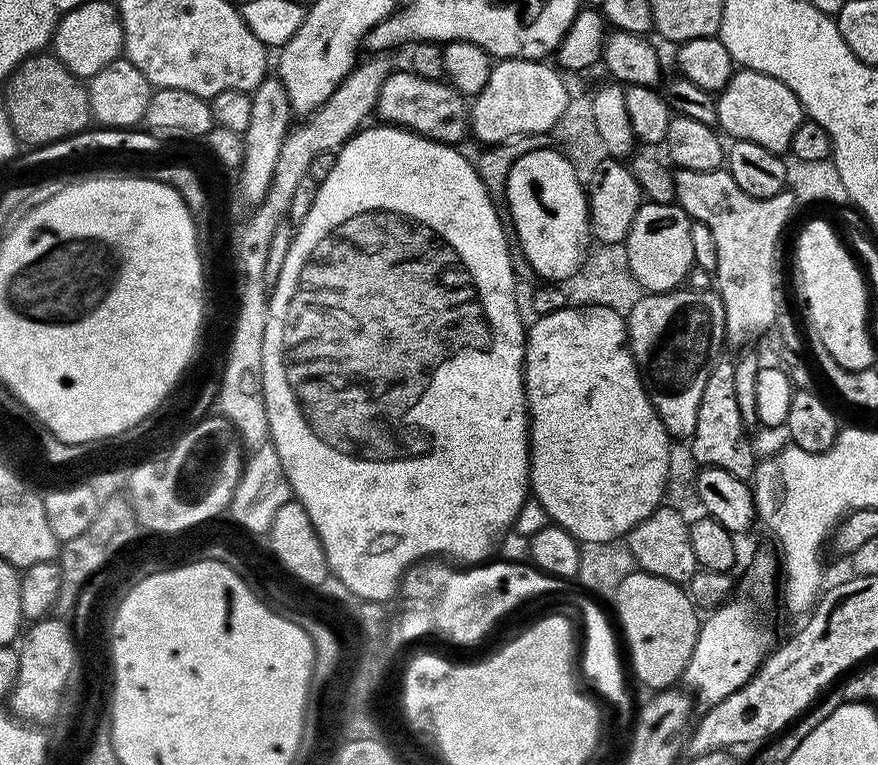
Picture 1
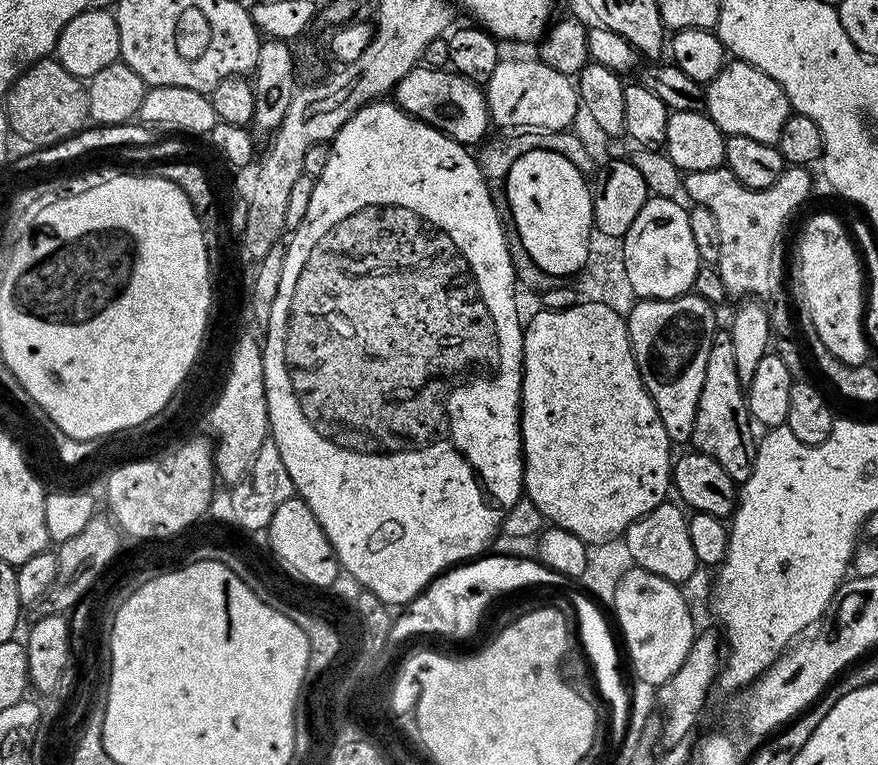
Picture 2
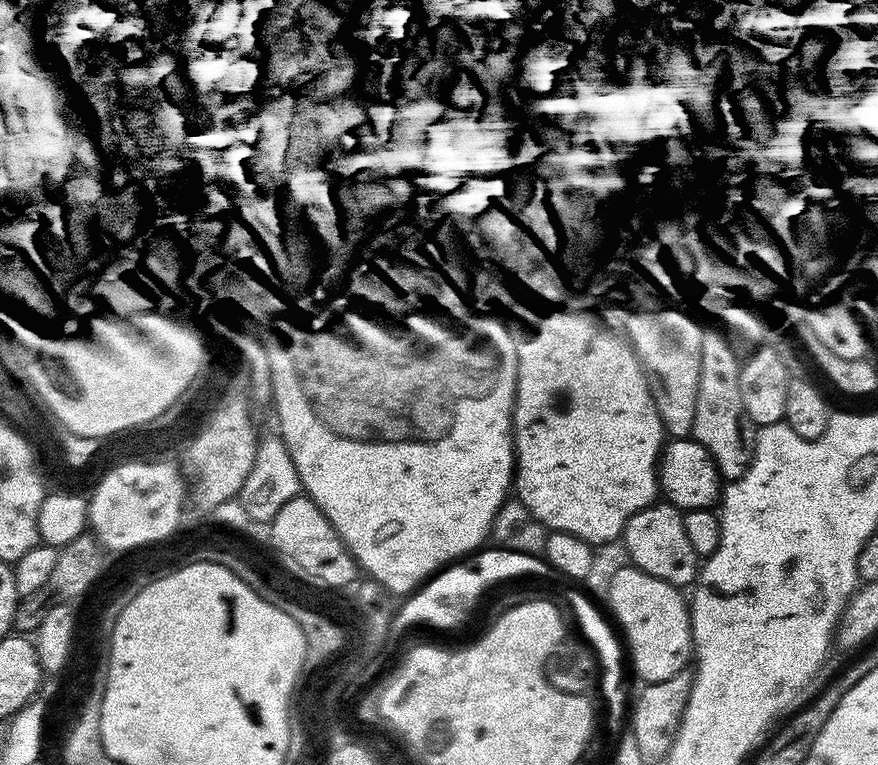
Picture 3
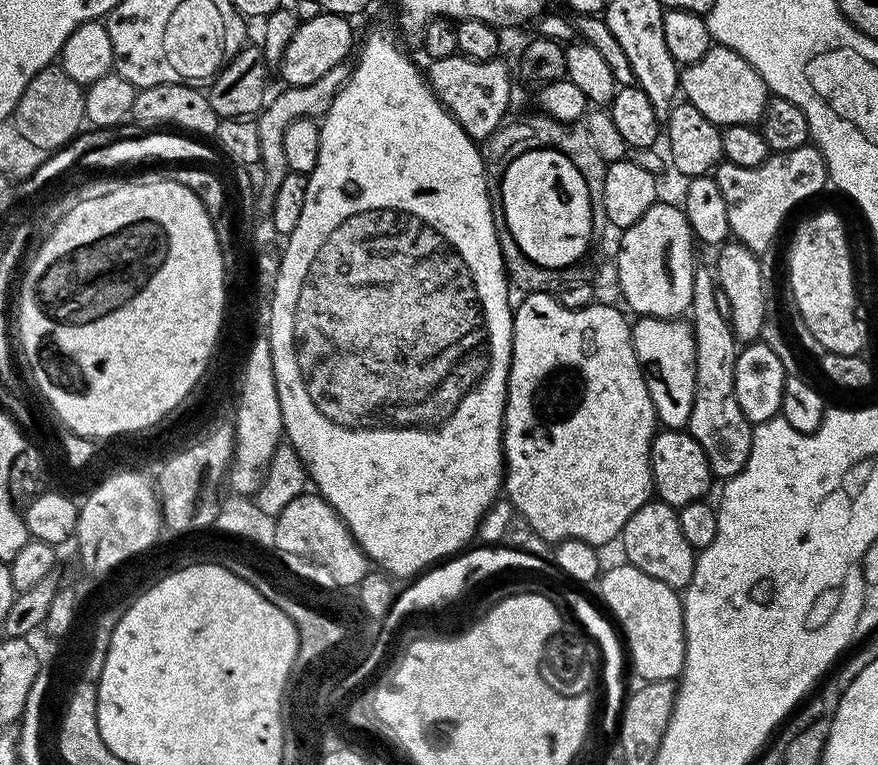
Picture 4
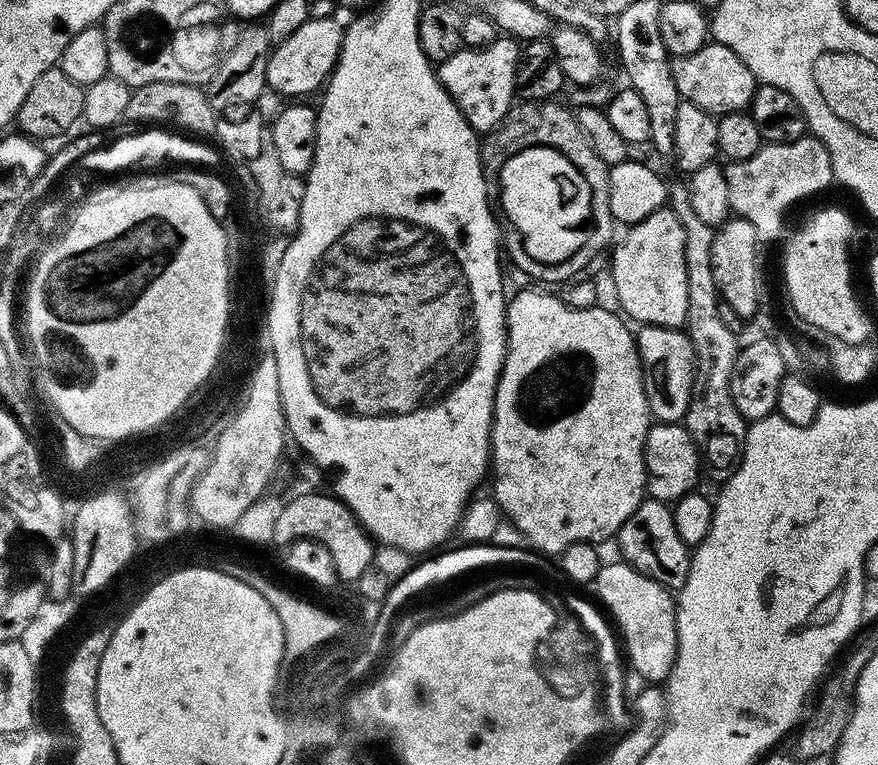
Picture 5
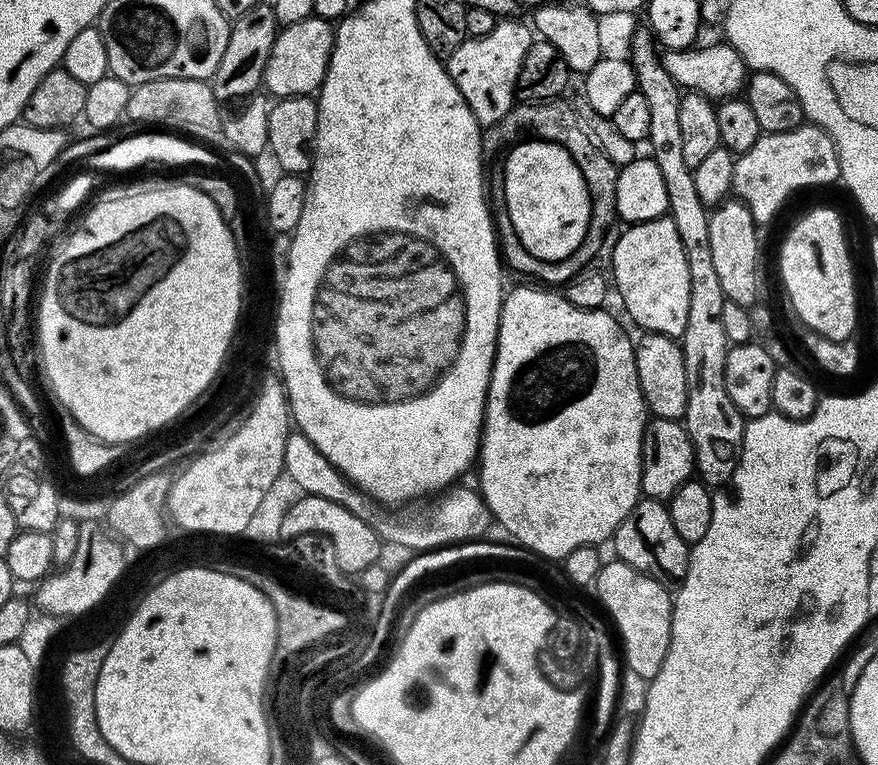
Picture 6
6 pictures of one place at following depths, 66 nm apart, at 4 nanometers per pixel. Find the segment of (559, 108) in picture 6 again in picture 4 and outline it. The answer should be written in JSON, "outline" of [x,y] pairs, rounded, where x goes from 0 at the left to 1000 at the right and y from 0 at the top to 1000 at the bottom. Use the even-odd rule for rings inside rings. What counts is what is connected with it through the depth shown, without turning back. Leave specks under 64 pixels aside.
{"outline":[[[609,146],[595,157],[575,158],[565,169],[565,173],[550,184],[548,204],[551,207],[552,229],[560,233],[571,226],[572,220],[591,201],[599,200],[605,193],[632,193],[642,204],[649,207],[657,217],[659,225],[667,238],[669,251],[673,261],[674,295],[678,302],[683,303],[691,299],[692,281],[688,269],[689,233],[692,213],[681,201],[679,193],[672,184],[670,169],[662,161],[642,161],[625,152],[624,148]]]}

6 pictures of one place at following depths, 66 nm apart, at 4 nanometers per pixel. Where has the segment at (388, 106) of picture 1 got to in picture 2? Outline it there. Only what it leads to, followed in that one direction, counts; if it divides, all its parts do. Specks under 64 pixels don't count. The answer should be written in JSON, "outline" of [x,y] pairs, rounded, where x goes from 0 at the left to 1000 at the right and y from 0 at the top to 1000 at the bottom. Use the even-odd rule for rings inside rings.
{"outline":[[[470,86],[467,97],[462,97],[462,102],[451,110],[449,135],[456,145],[479,157],[482,162],[494,165],[501,173],[507,173],[523,188],[542,191],[557,176],[558,156],[552,116],[543,106],[527,99],[525,94]]]}

